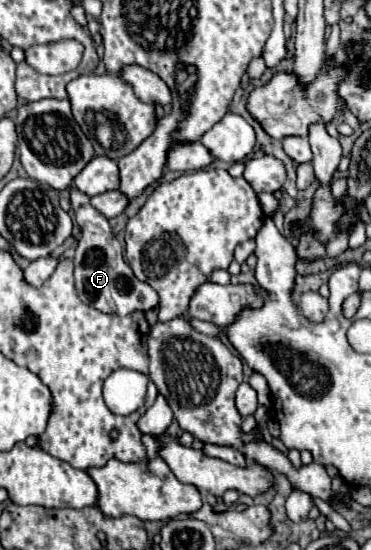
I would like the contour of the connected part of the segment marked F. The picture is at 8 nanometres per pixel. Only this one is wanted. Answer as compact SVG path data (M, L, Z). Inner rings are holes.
M71 189L71 207L75 211L75 221L81 229L81 239L77 241L75 249L75 289L83 303L99 309L101 313L113 313L113 315L129 315L133 311L149 311L157 309L159 297L157 291L143 281L137 281L133 275L129 263L123 259L123 247L115 239L109 219L97 209L93 209L91 199L81 193L79 189Z

